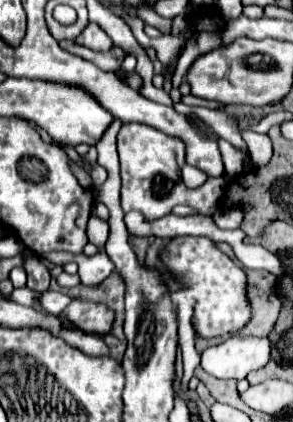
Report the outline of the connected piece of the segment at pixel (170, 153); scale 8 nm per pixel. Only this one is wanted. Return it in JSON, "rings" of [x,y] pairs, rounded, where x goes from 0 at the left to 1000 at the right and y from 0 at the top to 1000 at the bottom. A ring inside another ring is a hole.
{"rings":[[[427,291],[399,320],[399,358],[413,382],[413,495],[427,505],[468,495],[502,519],[543,519],[584,505],[597,486],[645,486],[700,509],[727,509],[741,500],[741,476],[768,438],[693,438],[672,448],[631,443],[611,415],[635,365],[618,329],[481,291]]]}

